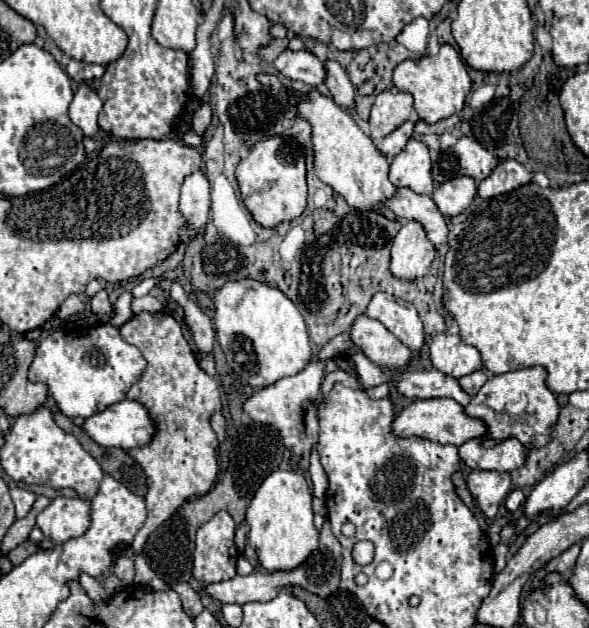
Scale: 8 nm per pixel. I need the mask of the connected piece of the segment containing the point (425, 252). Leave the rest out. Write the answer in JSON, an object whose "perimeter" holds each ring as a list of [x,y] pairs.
{"perimeter":[[[408,222],[400,228],[392,242],[390,272],[400,280],[426,278],[434,256],[436,248],[428,242],[420,222]]]}

